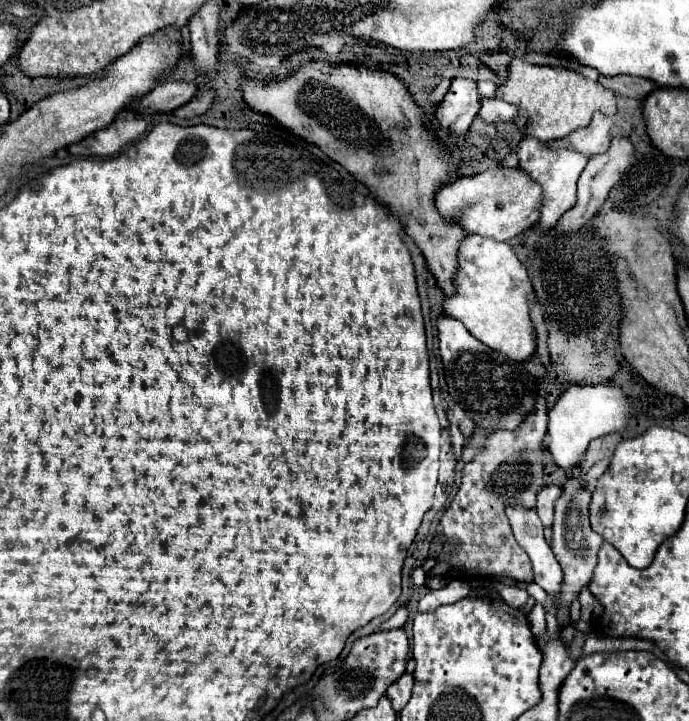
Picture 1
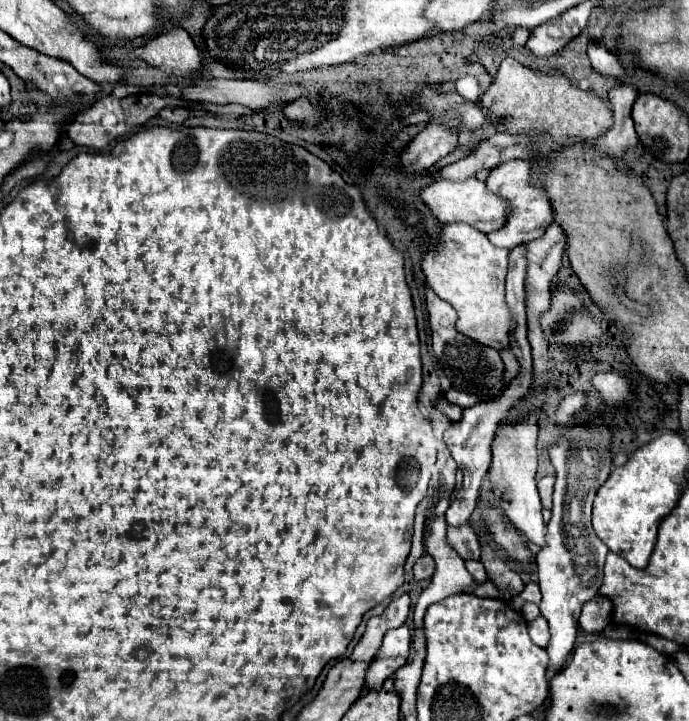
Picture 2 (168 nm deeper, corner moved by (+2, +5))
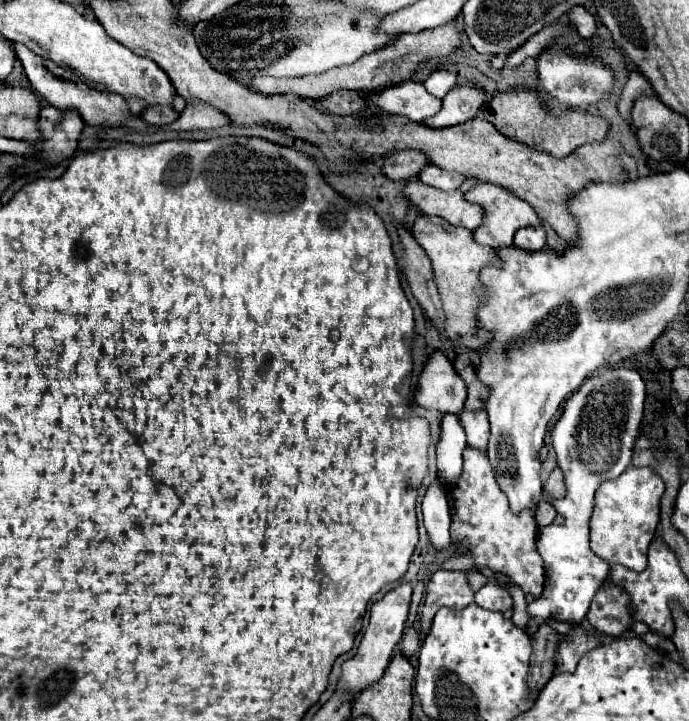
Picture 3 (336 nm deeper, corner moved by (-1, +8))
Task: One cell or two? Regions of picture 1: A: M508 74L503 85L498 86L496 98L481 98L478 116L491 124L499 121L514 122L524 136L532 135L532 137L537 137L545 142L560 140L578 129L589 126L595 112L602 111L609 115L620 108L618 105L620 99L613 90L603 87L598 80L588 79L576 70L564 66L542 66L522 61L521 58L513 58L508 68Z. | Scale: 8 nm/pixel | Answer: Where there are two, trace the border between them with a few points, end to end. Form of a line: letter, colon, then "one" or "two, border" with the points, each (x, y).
A: two, border (497, 97), (512, 102), (517, 107), (514, 121)

